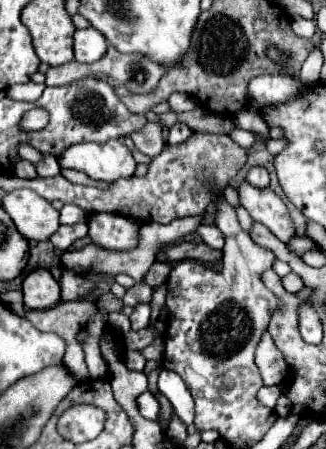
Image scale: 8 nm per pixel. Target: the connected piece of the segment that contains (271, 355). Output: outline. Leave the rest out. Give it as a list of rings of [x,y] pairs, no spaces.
[[[264,332],[260,346],[256,348],[256,364],[260,368],[260,376],[266,386],[282,384],[288,374],[288,366],[282,358],[282,352],[274,348],[274,342],[268,332]]]

